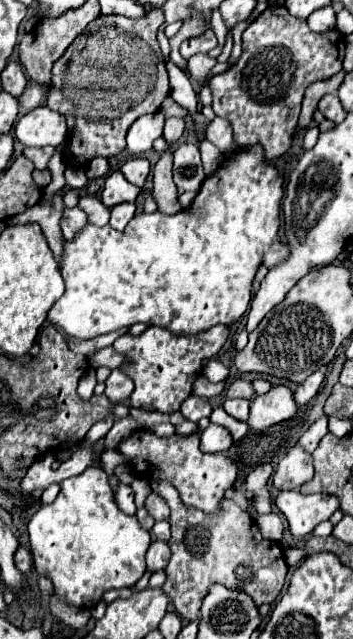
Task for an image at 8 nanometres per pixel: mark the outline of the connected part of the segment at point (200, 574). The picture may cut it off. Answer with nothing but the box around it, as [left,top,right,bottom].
[153,485,289,621]

